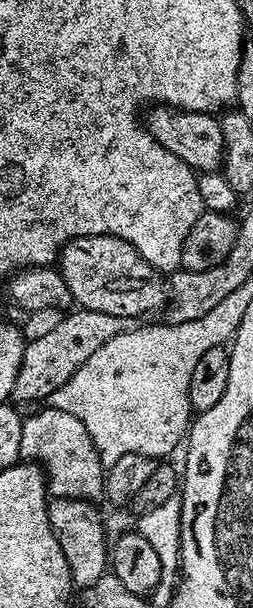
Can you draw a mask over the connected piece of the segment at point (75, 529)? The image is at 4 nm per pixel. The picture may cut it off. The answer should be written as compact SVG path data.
M51 496L47 501L49 526L53 526L53 538L57 538L61 554L65 554L71 583L79 590L93 586L109 572L109 536L107 540L103 516L95 507L92 501L84 500L82 496Z

